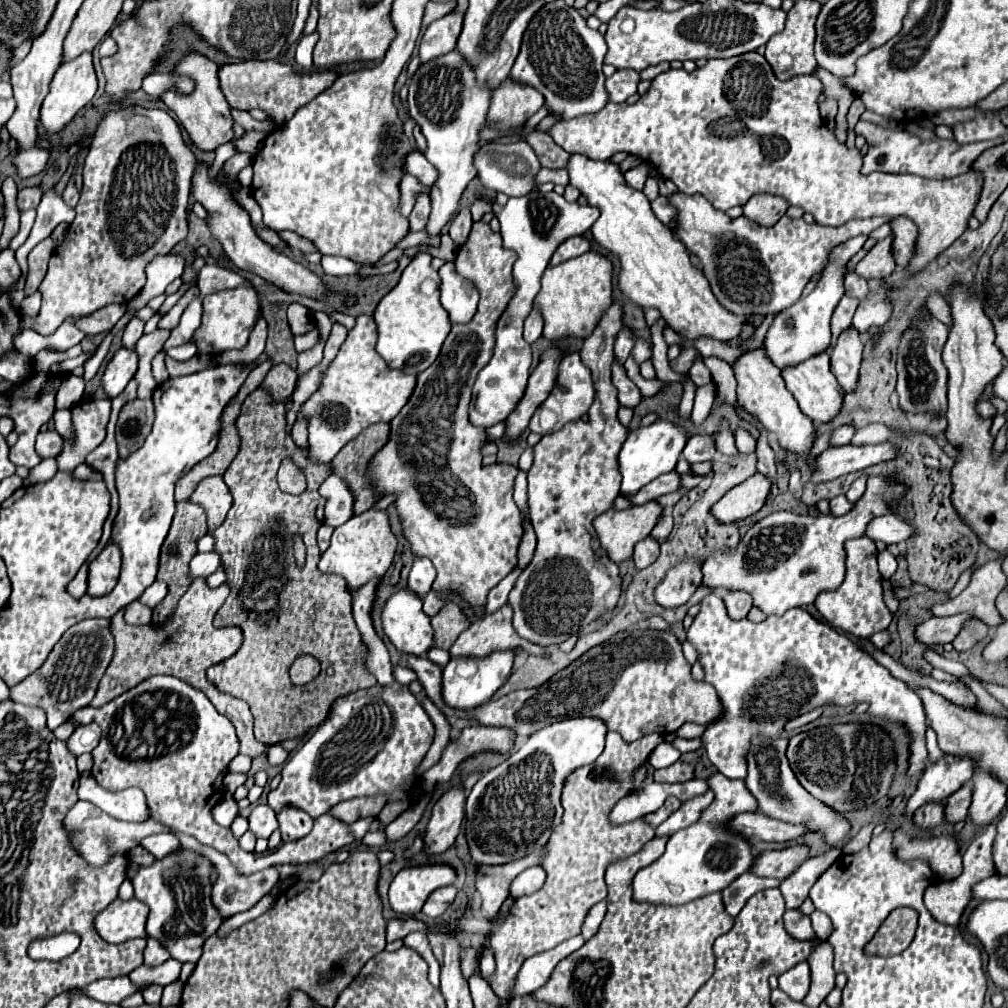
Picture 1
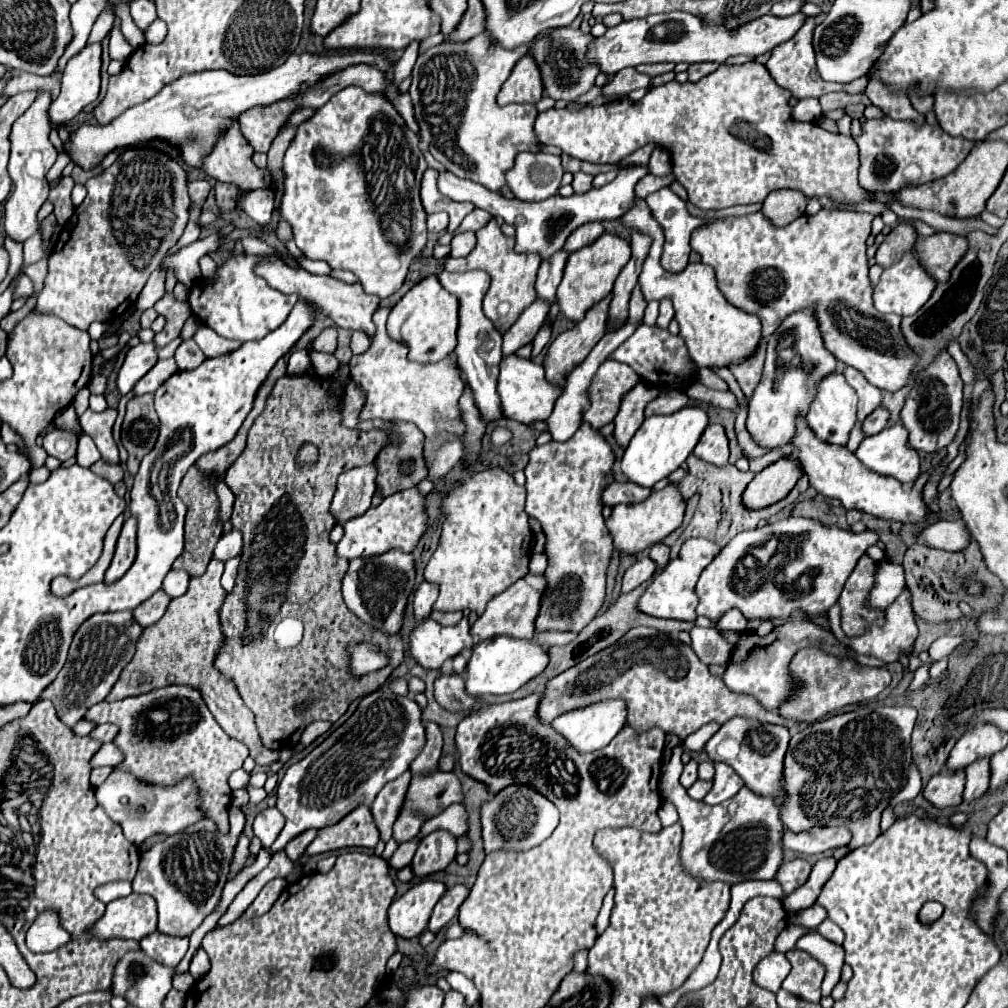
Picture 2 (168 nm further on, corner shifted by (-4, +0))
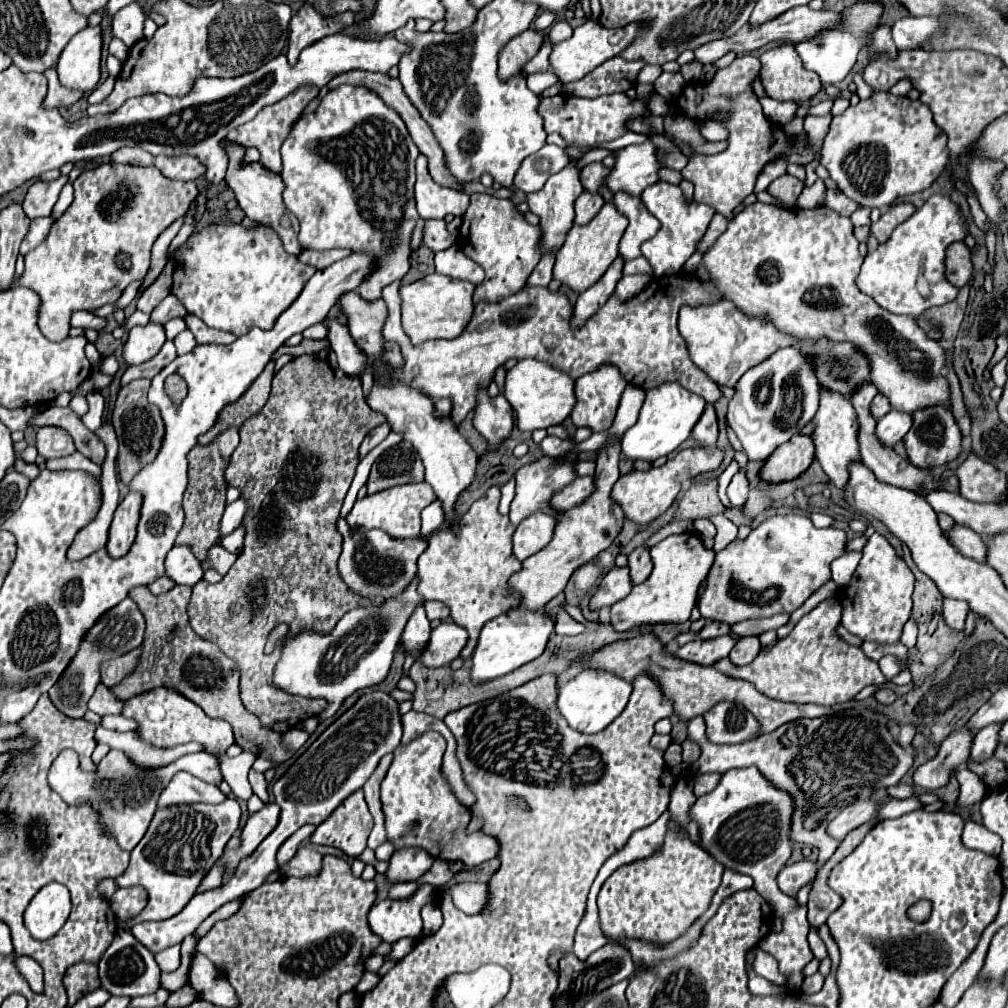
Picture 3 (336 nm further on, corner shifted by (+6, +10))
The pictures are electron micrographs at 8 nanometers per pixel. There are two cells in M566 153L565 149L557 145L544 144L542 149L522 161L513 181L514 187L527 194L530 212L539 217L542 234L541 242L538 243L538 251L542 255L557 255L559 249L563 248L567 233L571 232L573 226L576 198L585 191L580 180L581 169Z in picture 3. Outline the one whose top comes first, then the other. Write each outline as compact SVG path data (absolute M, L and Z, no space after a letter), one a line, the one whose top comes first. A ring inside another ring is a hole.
M544 144L542 149L522 161L514 177L514 187L525 194L540 191L551 175L570 164L571 158L566 153L565 149L557 145Z
M570 160L570 164L551 175L540 191L527 194L527 204L530 206L530 212L539 217L539 226L541 228L541 242L538 243L538 251L542 255L557 255L559 249L563 248L563 243L567 240L567 233L571 232L575 217L574 204L576 198L583 193L584 187L580 180L581 169L576 165L576 161Z

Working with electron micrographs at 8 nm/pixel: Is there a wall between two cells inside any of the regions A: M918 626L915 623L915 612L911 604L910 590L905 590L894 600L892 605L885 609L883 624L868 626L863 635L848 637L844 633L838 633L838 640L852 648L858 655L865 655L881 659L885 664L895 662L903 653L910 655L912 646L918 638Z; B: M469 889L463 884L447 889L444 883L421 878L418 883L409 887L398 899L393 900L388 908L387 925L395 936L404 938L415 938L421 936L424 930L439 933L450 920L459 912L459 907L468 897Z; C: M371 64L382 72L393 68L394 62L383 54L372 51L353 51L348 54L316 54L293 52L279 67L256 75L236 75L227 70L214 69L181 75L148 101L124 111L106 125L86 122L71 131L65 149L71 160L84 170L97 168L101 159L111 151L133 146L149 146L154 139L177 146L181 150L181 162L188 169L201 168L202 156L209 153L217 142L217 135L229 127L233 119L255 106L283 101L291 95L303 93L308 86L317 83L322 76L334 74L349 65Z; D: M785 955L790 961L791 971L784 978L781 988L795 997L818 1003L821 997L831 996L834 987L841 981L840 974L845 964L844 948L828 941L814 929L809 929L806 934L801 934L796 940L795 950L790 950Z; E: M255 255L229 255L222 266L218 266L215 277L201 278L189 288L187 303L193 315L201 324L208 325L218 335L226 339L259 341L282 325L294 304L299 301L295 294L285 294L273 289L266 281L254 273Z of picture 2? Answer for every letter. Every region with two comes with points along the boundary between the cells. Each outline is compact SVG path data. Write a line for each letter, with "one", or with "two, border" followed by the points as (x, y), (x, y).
A: one
B: two, border (447, 889), (435, 903), (426, 925), (427, 929)
C: one
D: two, border (795, 950), (804, 950), (823, 967), (824, 974), (820, 983), (821, 996)
E: one

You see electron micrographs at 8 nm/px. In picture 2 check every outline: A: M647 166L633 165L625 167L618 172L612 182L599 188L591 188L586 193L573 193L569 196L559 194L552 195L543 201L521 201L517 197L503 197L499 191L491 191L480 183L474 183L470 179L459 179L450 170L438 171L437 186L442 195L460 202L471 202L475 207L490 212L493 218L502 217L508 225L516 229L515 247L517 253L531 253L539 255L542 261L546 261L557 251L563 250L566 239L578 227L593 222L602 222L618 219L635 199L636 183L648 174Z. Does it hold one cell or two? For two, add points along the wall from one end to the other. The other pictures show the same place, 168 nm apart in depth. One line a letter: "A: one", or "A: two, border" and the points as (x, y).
A: one

